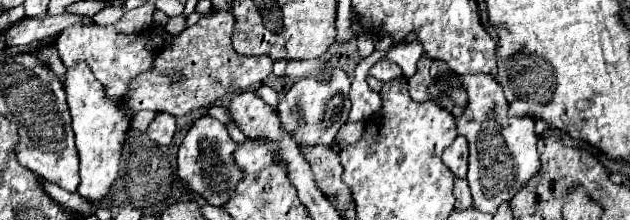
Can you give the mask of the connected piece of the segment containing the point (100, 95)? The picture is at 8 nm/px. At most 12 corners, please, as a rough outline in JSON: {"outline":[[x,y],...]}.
{"outline":[[88,66],[68,68],[78,194],[100,202],[118,178],[130,116]]}

